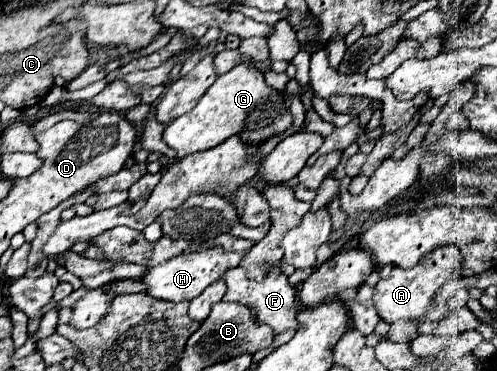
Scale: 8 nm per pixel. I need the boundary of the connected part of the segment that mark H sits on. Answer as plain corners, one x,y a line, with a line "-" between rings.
210,248
206,252
182,254
178,258
168,260
166,264
148,268
146,274
140,278
140,282
146,284
146,292
152,298
166,300
166,302
182,302
182,300
188,300
190,302
196,296
200,296
212,282
220,280
228,268
238,266
244,254
246,252
222,252
220,248

